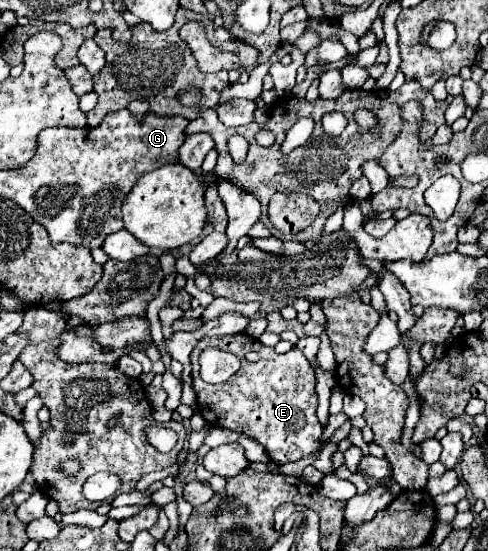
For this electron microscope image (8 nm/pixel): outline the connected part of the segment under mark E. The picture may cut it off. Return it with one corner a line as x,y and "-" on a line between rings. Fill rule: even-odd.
247,334
235,336
213,336
203,338
191,352
193,364
193,388
197,392
197,404
201,406
201,416
211,426
221,426
247,434
249,438
261,442
269,458
277,464
287,464
301,460
321,448
323,426
317,420
317,392
315,392
315,374
309,360
299,348
289,350
287,354
277,354
273,348
263,346
259,340
249,338
-
205,346
217,346
229,350
241,360
241,368
233,374
231,380
223,384
205,384
199,376
199,354
-
257,350
261,360
251,364
245,360
245,354

